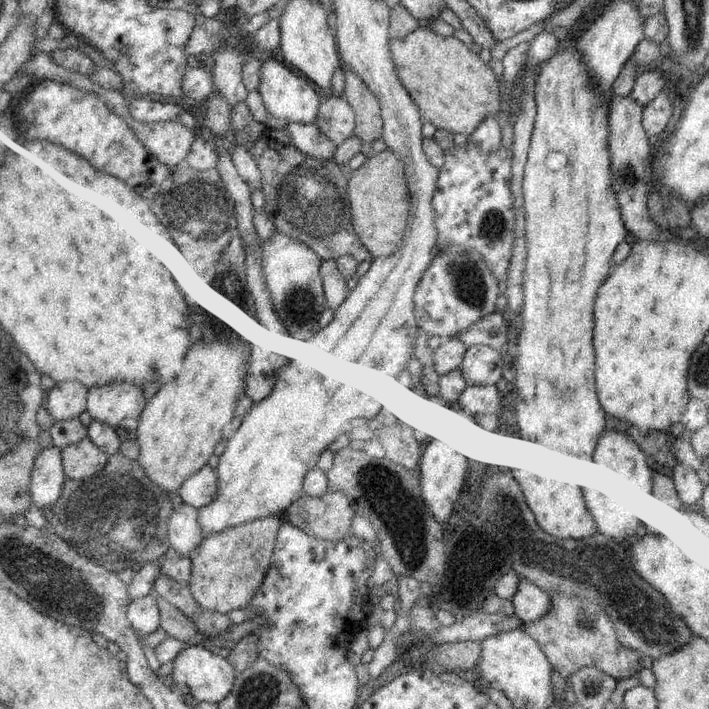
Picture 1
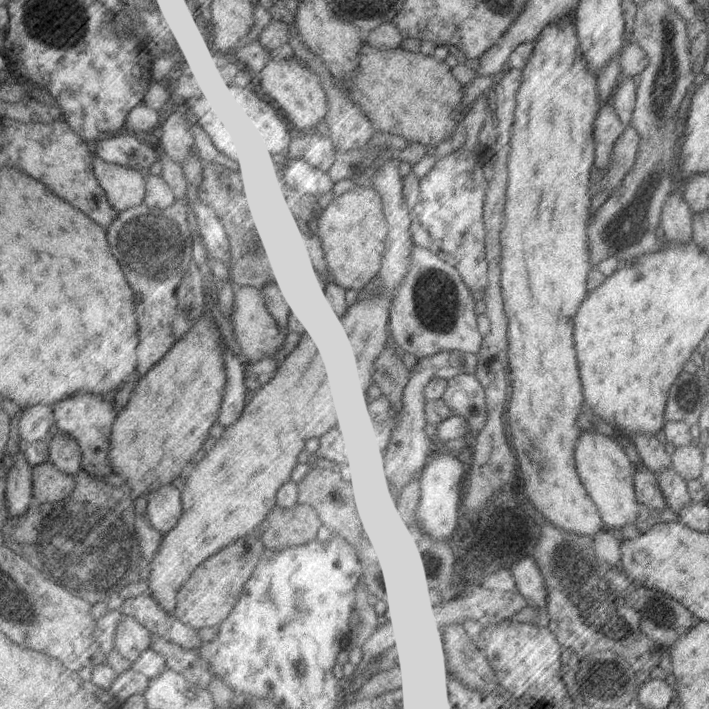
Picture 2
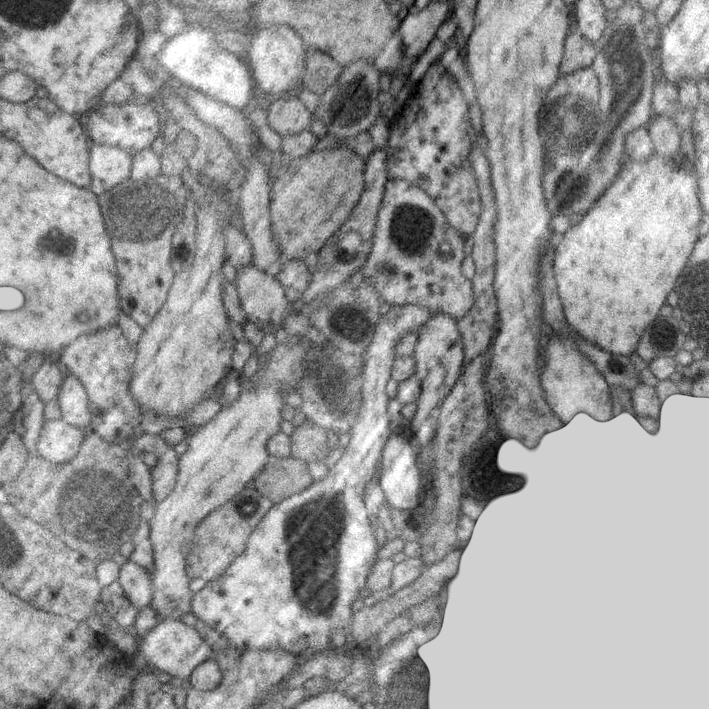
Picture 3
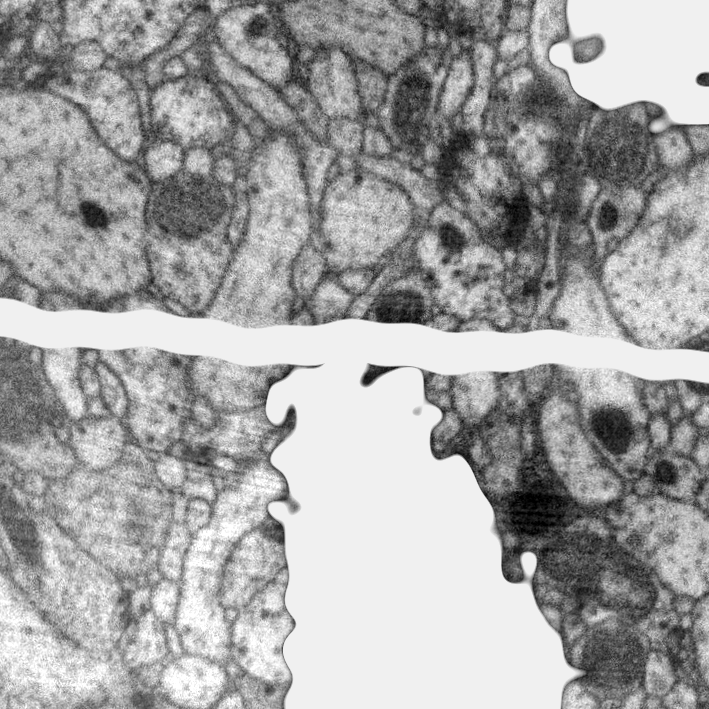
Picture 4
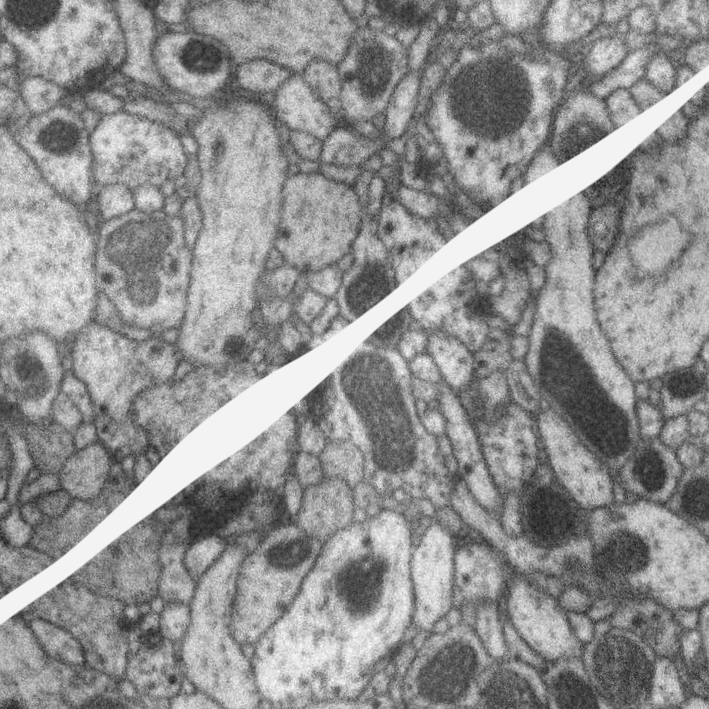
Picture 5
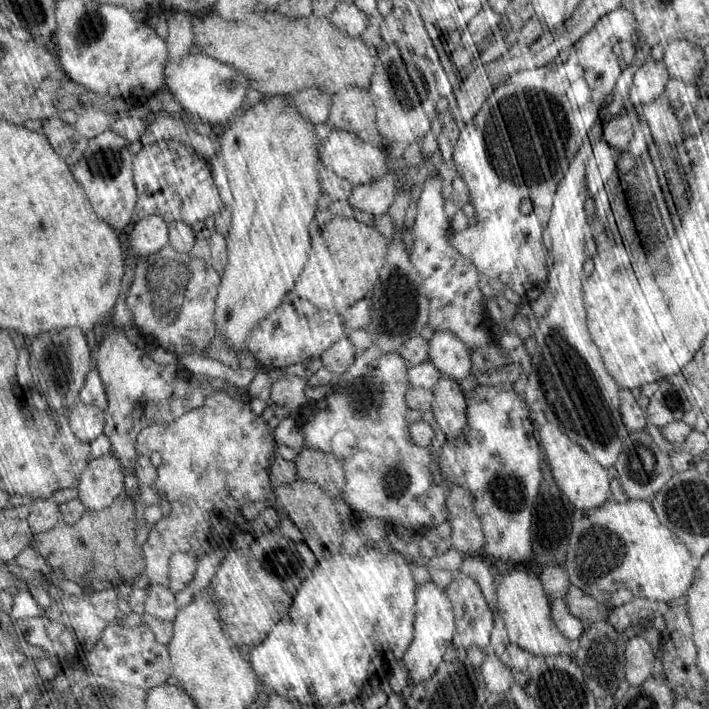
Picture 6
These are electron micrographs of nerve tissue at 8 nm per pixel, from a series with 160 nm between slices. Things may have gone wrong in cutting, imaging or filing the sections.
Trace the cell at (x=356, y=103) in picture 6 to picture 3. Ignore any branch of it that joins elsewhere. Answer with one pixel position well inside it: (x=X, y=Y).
(x=320, y=73)

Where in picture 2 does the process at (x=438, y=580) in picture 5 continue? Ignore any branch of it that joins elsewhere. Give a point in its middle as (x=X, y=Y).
(x=438, y=515)

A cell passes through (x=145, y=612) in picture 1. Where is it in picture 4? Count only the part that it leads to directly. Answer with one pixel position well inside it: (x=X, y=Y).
(x=164, y=598)

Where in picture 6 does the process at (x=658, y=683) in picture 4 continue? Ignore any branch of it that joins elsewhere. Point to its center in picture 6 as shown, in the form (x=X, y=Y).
(x=639, y=657)

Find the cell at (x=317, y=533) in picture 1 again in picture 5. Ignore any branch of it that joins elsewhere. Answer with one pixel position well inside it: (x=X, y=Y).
(x=323, y=509)

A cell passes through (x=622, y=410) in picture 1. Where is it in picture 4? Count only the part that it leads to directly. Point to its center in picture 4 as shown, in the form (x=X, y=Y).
(x=665, y=283)

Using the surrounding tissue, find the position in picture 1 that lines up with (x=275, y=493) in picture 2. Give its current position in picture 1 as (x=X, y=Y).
(x=299, y=473)

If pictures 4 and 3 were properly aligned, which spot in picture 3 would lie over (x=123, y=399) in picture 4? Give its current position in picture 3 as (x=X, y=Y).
(x=84, y=395)

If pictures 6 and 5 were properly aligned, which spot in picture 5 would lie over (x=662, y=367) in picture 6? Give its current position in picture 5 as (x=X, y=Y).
(x=674, y=355)

